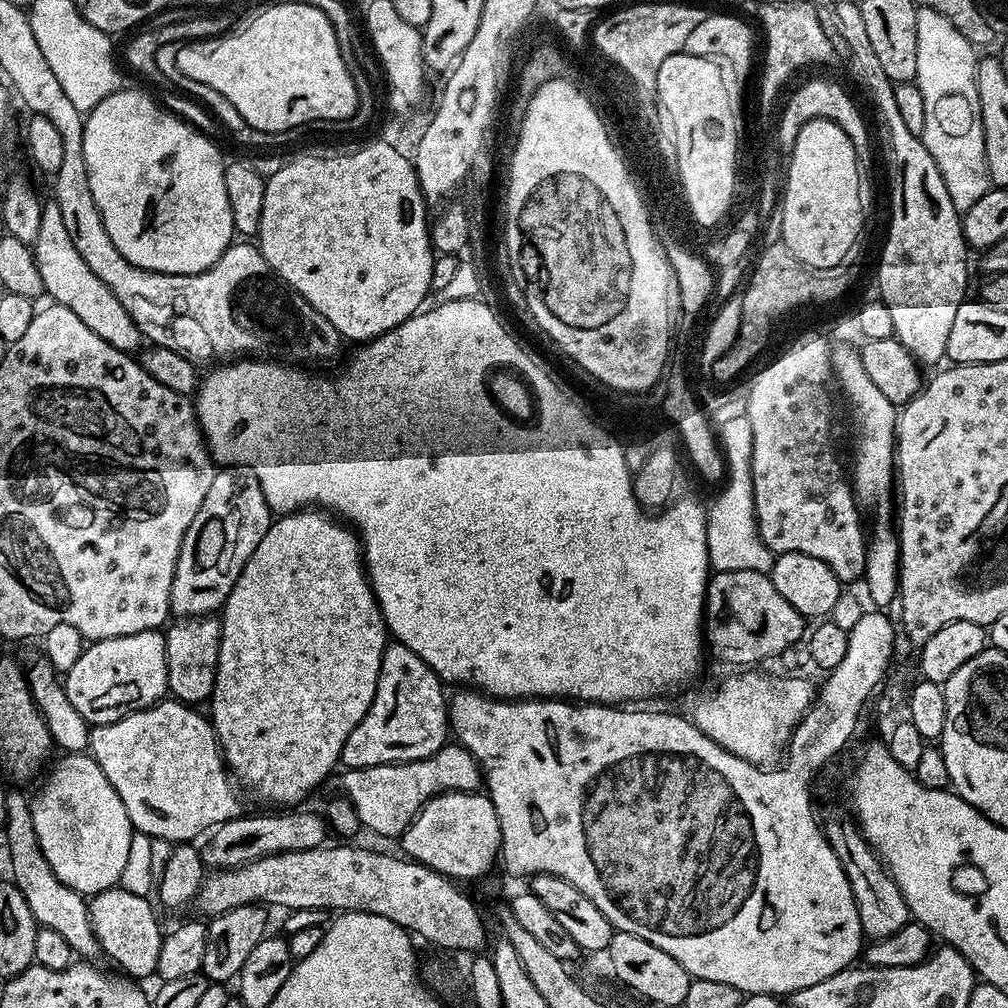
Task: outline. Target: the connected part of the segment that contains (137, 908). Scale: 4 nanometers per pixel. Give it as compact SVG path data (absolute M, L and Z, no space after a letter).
M119 886L102 888L97 891L96 895L88 900L88 913L90 914L90 926L100 943L101 953L106 957L109 956L117 964L119 971L128 978L141 978L140 976L152 976L156 970L158 962L158 950L162 946L164 937L160 920L156 917L157 909L152 909L153 901L146 896L130 894L130 890Z

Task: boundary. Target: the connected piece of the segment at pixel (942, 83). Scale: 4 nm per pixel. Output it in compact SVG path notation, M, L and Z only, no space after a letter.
M917 7L918 70L915 84L922 90L926 106L923 142L930 158L946 182L950 202L963 214L986 194L990 187L986 166L986 146L982 130L982 114L976 89L977 49L938 10Z

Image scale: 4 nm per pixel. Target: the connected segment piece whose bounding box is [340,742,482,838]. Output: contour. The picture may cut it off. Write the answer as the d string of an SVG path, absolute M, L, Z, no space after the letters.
M448 742L433 756L424 760L406 760L403 764L379 764L369 768L354 768L343 773L340 784L343 795L354 806L361 825L380 836L399 838L410 826L431 796L439 792L475 792L481 787L482 773L465 748Z

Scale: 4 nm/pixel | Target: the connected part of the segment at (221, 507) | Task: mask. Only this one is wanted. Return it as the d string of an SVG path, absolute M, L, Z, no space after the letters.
M221 467L182 538L170 590L171 615L183 618L219 613L250 554L254 554L258 542L270 530L273 519L272 507L262 494L262 486L258 486L258 478L247 468Z

